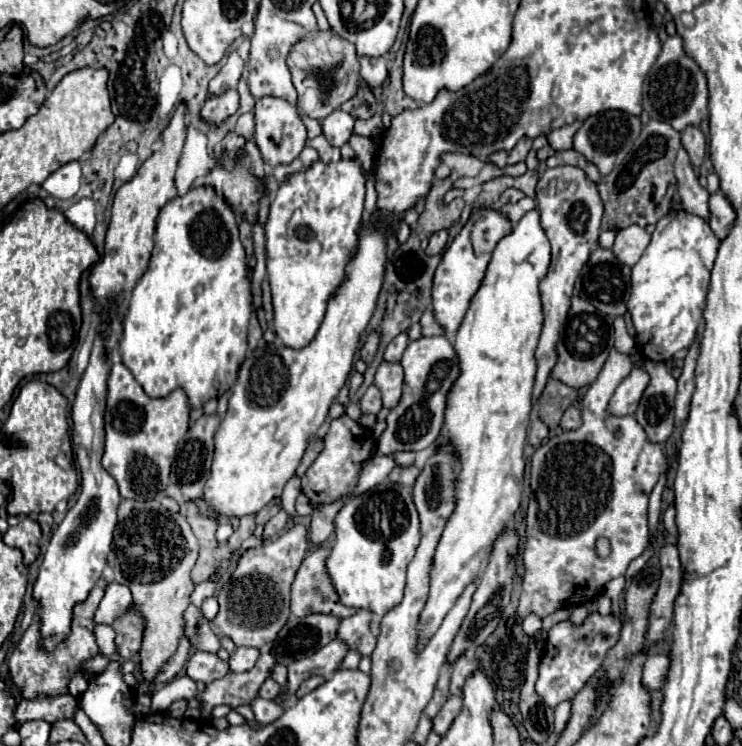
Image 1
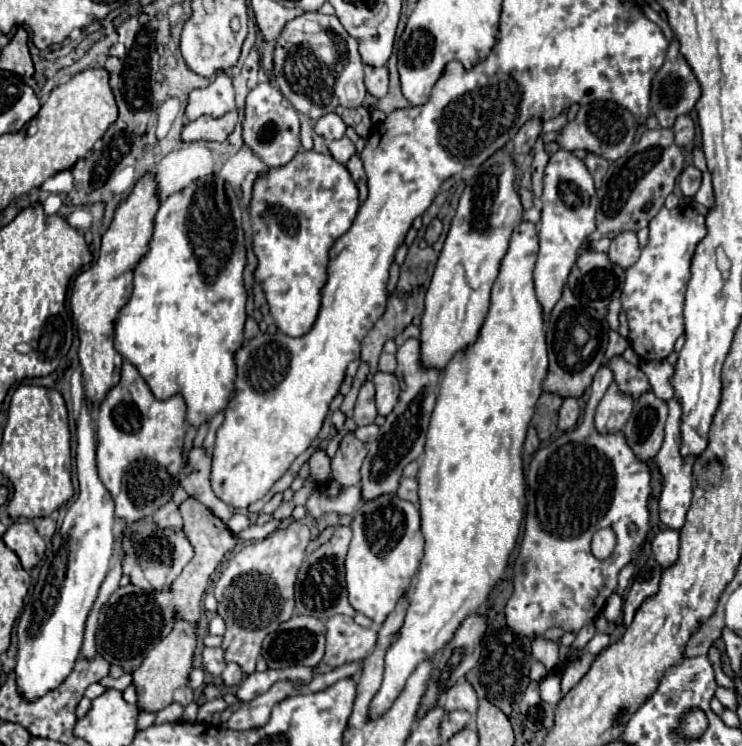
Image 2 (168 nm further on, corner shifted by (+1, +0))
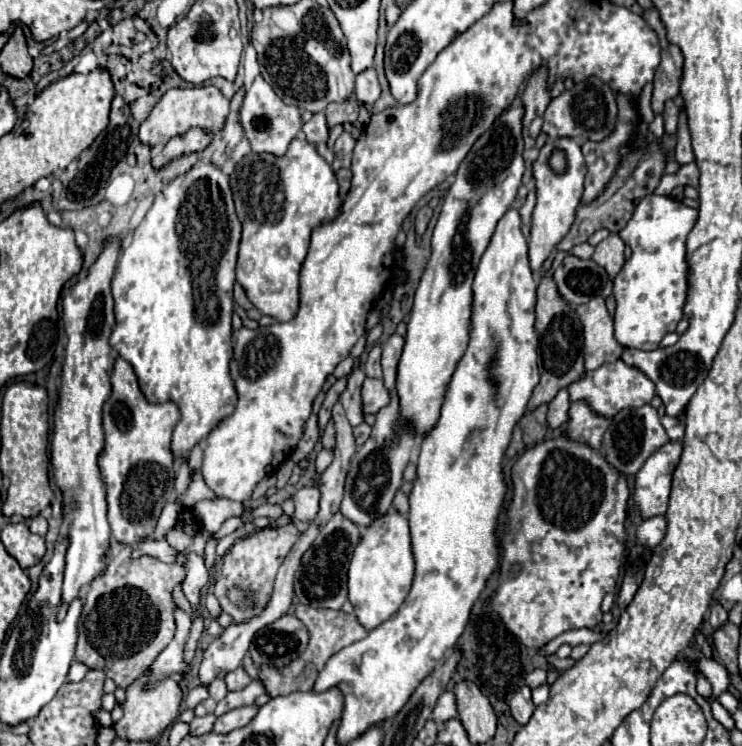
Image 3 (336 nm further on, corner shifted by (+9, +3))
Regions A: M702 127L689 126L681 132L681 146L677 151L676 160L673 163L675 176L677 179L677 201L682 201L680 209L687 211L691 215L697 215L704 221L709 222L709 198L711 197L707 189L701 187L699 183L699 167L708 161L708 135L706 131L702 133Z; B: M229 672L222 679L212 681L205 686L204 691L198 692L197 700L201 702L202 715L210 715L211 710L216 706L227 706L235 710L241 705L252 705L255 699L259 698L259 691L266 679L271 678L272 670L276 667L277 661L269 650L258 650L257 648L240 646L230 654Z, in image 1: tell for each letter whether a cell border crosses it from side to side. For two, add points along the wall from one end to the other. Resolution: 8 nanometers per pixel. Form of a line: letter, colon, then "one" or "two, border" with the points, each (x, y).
A: two, border (681, 146), (687, 152), (689, 162), (697, 169)
B: two, border (262, 651), (249, 669), (241, 672), (229, 671)

